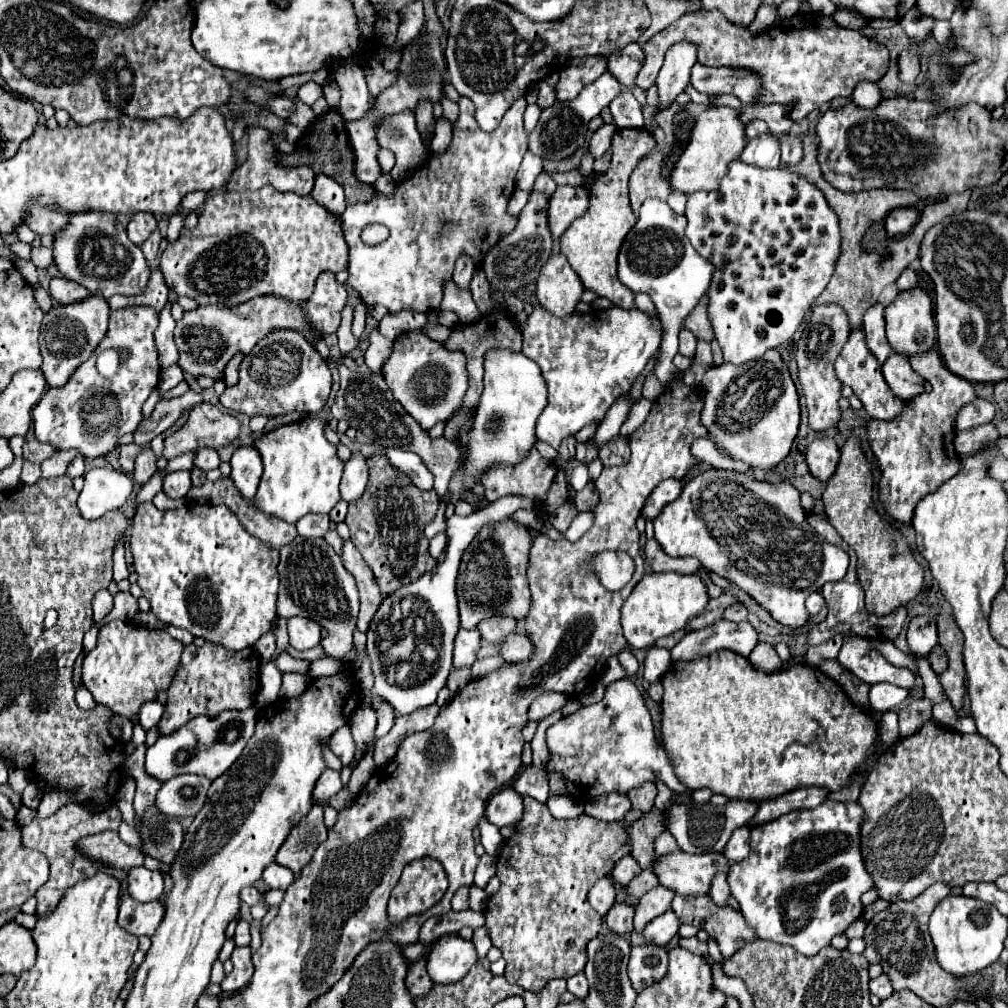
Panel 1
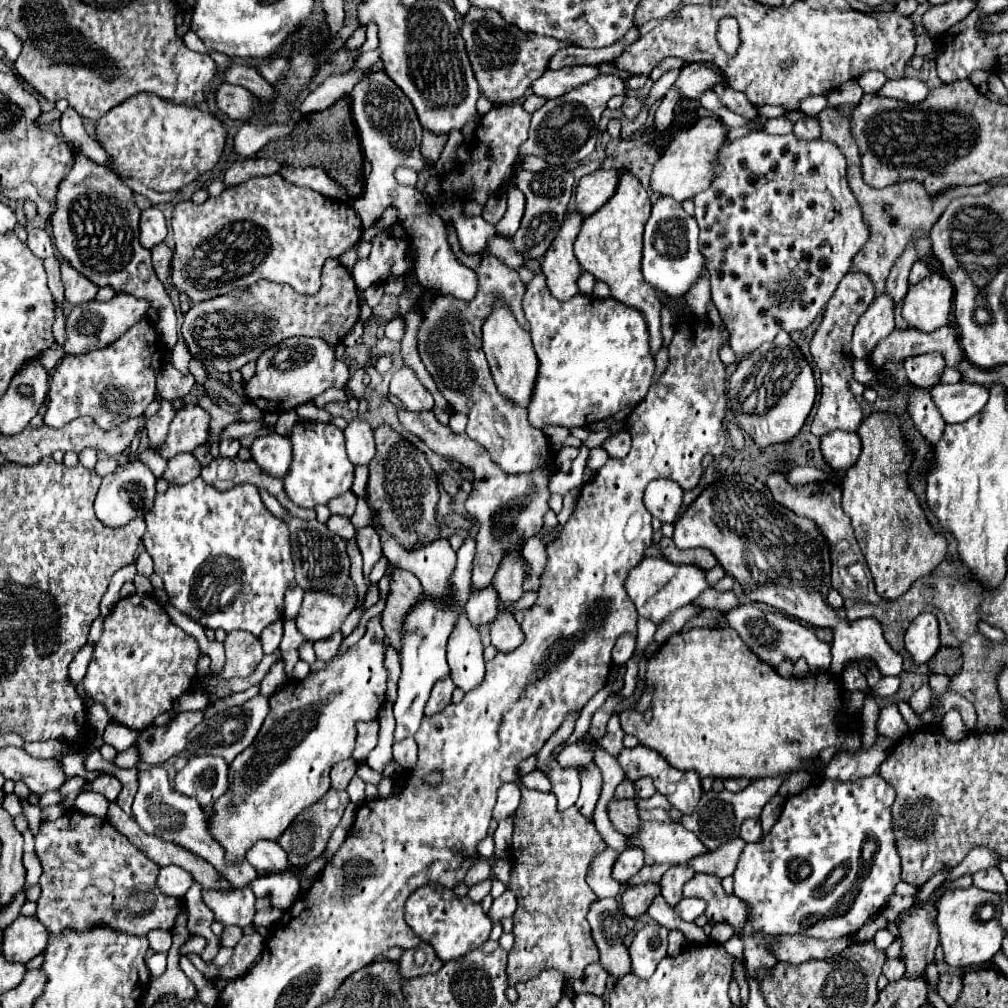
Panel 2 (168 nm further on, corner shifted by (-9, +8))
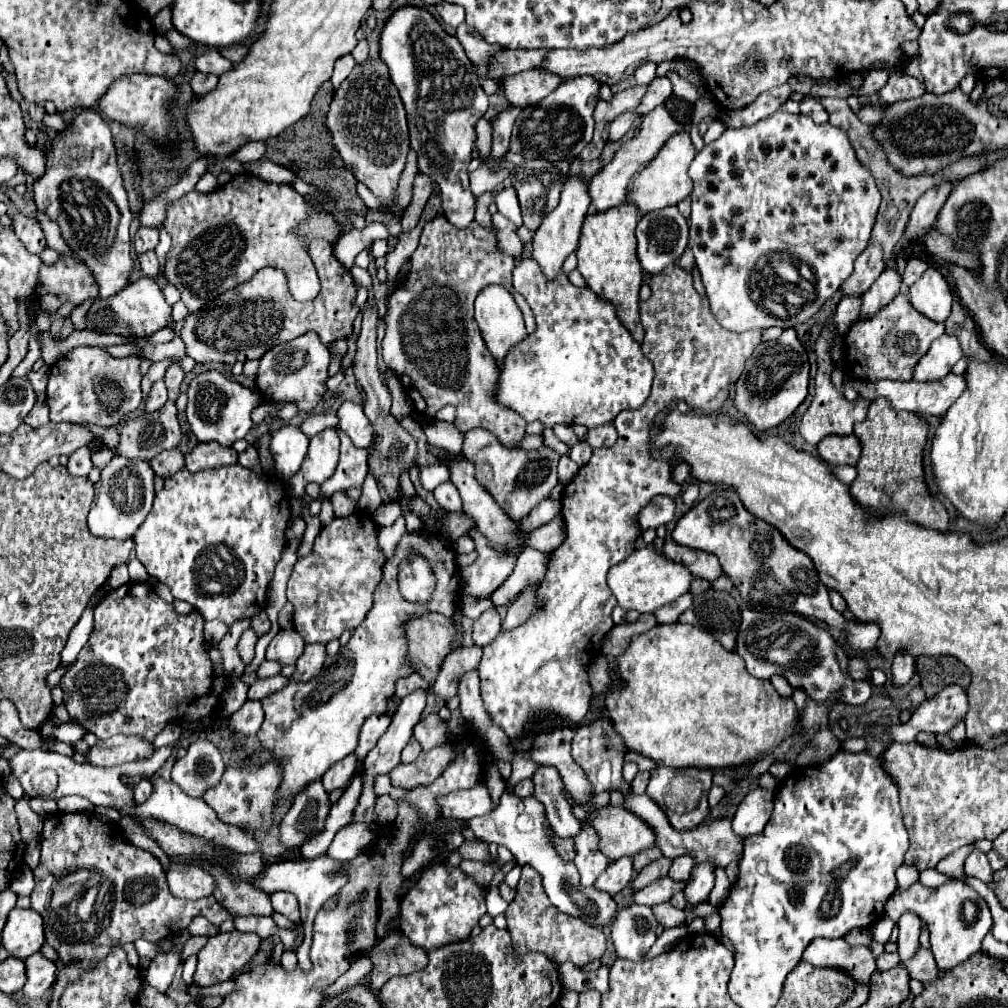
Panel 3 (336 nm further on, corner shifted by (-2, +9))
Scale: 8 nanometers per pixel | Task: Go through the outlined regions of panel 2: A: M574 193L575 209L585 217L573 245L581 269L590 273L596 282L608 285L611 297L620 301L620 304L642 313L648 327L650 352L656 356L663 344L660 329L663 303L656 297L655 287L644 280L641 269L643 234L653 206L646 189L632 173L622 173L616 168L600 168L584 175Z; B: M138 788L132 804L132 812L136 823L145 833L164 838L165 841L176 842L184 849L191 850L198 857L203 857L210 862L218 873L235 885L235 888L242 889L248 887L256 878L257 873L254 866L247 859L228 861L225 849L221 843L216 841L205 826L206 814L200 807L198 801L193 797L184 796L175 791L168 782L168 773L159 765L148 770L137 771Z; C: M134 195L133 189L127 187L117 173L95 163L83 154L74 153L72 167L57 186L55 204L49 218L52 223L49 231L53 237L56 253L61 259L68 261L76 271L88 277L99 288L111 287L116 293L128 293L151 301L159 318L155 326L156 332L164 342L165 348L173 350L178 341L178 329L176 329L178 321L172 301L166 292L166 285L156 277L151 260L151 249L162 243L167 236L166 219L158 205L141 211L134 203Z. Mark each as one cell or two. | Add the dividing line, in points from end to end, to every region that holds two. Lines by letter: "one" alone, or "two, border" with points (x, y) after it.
A: two, border (622, 173), (612, 196), (600, 208), (585, 217)
B: one
C: two, border (141, 211), (138, 219), (138, 239), (144, 247), (150, 250)

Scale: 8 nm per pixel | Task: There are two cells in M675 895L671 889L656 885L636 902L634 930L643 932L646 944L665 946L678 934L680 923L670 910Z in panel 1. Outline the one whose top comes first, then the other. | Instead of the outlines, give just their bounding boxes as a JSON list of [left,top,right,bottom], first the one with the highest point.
[[634,885,675,933],[642,910,680,946]]

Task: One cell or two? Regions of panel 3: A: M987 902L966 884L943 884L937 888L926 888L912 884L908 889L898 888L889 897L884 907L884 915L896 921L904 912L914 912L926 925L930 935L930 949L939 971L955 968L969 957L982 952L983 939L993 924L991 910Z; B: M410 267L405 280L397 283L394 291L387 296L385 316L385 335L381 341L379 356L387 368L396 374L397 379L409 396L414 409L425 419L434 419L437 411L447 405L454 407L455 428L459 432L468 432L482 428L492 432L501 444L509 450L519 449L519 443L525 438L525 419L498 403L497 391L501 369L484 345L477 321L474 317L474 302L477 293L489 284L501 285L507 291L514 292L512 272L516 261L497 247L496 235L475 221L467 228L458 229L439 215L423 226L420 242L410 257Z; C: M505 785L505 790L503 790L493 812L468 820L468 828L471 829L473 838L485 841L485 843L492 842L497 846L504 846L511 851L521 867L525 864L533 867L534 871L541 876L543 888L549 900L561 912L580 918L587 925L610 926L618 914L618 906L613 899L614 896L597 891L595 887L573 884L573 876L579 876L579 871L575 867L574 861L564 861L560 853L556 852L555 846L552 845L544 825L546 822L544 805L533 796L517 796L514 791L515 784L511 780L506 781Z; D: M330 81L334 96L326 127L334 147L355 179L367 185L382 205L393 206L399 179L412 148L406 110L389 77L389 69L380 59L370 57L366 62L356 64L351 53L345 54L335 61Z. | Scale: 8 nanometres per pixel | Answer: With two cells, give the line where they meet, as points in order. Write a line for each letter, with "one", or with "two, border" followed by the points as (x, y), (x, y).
A: one
B: one
C: one
D: two, border (356, 64), (345, 77), (334, 89)

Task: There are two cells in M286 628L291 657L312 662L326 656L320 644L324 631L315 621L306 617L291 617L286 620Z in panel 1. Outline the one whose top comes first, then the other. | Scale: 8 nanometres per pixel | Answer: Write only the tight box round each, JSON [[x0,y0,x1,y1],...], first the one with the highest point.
[[286,617,324,652],[288,644,326,661]]

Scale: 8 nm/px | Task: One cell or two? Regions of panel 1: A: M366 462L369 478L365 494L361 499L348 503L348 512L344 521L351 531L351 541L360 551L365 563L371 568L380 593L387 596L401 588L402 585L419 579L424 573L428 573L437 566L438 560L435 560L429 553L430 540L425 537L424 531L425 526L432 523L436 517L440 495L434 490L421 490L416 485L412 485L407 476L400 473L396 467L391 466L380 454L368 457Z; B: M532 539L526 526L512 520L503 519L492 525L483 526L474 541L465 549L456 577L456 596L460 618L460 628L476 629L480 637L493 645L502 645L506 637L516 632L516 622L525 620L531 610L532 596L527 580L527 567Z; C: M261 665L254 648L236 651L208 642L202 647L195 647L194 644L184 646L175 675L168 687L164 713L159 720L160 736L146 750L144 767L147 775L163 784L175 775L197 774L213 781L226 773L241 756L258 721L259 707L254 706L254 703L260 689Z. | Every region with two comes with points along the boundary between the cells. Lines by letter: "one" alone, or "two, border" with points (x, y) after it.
A: one
B: two, border (516, 621), (510, 616), (491, 615), (486, 617), (478, 627)
C: two, border (254, 706), (243, 710), (225, 709), (214, 715), (201, 713), (173, 732), (160, 734)

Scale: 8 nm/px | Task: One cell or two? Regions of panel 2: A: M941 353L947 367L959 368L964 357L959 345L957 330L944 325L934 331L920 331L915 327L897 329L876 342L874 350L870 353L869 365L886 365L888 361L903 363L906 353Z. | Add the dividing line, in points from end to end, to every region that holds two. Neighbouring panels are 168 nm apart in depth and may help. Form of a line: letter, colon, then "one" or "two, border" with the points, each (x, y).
A: one

